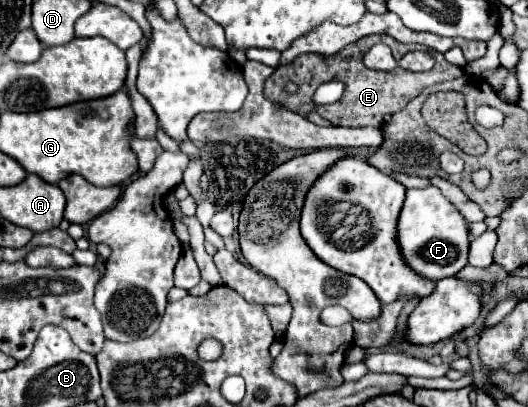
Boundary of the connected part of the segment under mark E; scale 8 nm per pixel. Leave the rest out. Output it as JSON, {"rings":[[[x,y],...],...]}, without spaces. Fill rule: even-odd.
{"rings":[[[368,35],[368,37],[362,37],[360,41],[352,43],[352,45],[346,45],[342,51],[338,51],[336,55],[316,55],[316,53],[306,53],[306,55],[300,55],[296,57],[290,65],[286,67],[276,67],[276,71],[272,73],[272,77],[266,81],[266,87],[264,87],[264,95],[274,101],[274,103],[280,103],[300,115],[306,115],[308,111],[318,111],[324,119],[328,119],[334,127],[382,127],[382,119],[384,115],[392,115],[392,113],[398,113],[400,109],[404,109],[404,105],[416,97],[424,87],[428,85],[434,85],[434,83],[442,83],[442,81],[450,81],[450,79],[456,79],[460,77],[464,71],[456,65],[450,65],[438,51],[430,51],[436,59],[434,67],[430,71],[424,71],[424,73],[408,73],[404,71],[402,67],[396,67],[392,71],[374,71],[374,69],[368,69],[364,67],[362,63],[362,55],[376,43],[386,43],[390,49],[392,49],[392,55],[396,61],[402,59],[402,55],[410,49],[416,49],[414,45],[404,45],[404,43],[398,43],[396,39],[388,37],[388,35]],[[326,81],[342,81],[346,85],[344,89],[344,95],[338,103],[332,103],[332,105],[320,105],[316,107],[312,103],[312,93],[318,85],[326,83]],[[286,83],[296,83],[298,85],[298,91],[292,95],[292,93],[286,93],[284,91],[284,85]]]}

